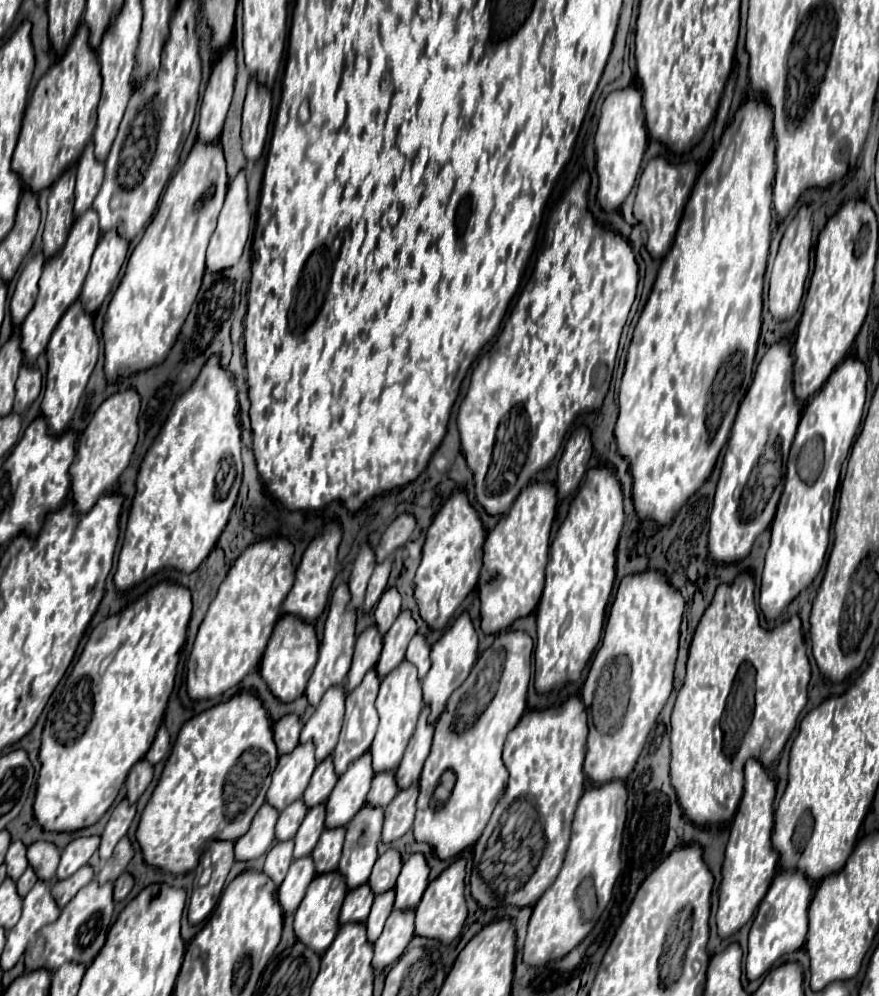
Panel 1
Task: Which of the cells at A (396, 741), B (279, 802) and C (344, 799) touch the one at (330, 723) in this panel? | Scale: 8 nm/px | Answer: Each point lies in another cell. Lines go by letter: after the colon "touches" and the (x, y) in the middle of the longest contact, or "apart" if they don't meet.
A: apart
B: touches (314, 746)
C: apart

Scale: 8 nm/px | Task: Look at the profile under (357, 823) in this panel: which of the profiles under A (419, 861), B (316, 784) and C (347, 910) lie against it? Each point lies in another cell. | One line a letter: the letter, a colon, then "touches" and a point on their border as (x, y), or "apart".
A: apart
B: apart
C: touches (357, 886)

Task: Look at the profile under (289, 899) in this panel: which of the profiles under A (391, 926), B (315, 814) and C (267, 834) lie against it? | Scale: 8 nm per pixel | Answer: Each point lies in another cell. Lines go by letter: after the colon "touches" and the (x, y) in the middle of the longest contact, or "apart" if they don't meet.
A: apart
B: touches (302, 855)
C: apart

